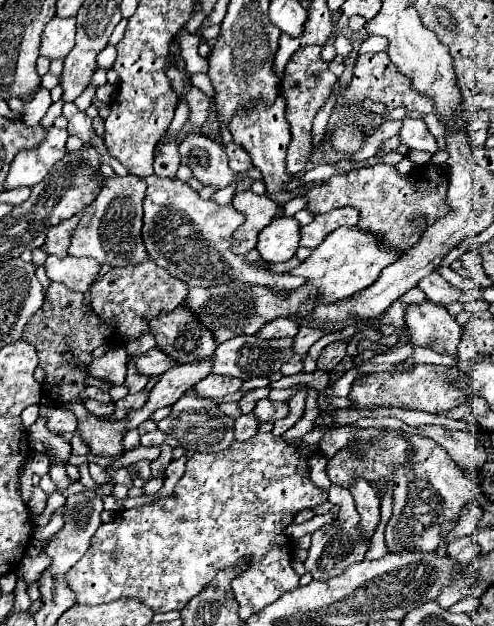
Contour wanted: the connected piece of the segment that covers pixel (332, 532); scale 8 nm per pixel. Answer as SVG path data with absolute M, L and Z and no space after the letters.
M331 484L331 488L329 488L329 502L339 506L339 514L335 518L337 524L329 526L325 532L317 530L313 534L313 542L311 542L311 548L309 548L309 558L305 562L305 568L309 570L313 580L329 580L333 576L339 576L351 562L357 562L357 560L361 562L365 558L365 552L371 546L371 542L365 542L365 538L361 538L361 534L357 534L359 514L355 510L353 496L349 494L349 490L341 488L337 484Z

